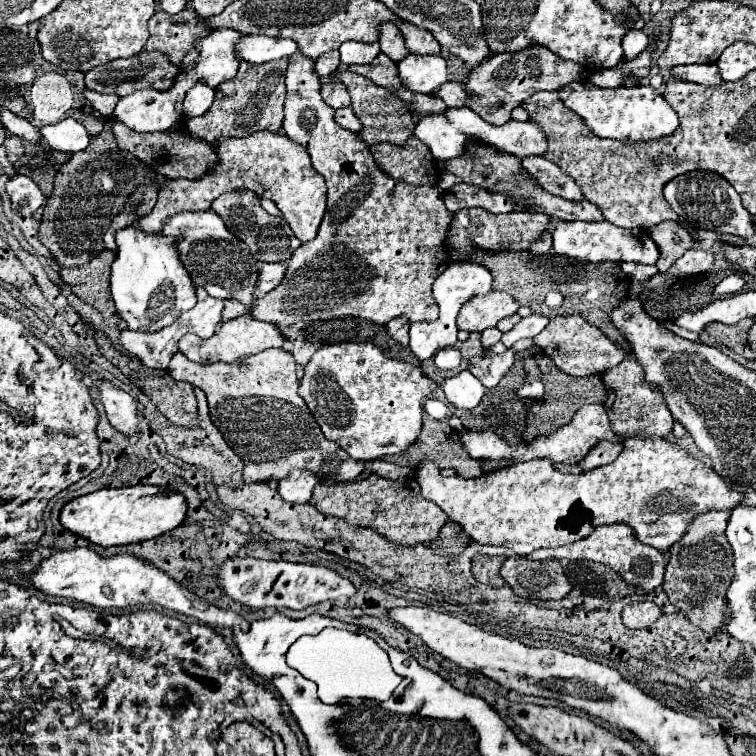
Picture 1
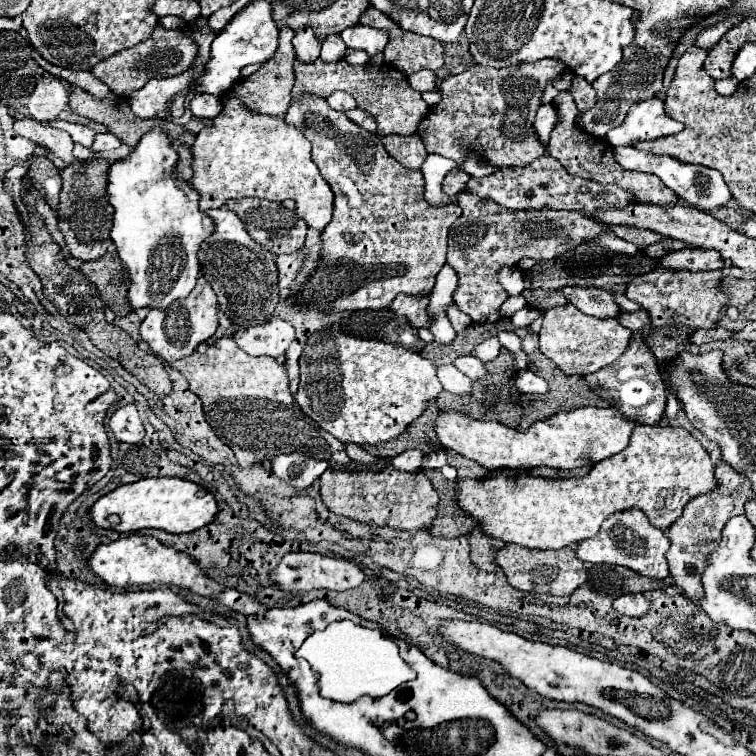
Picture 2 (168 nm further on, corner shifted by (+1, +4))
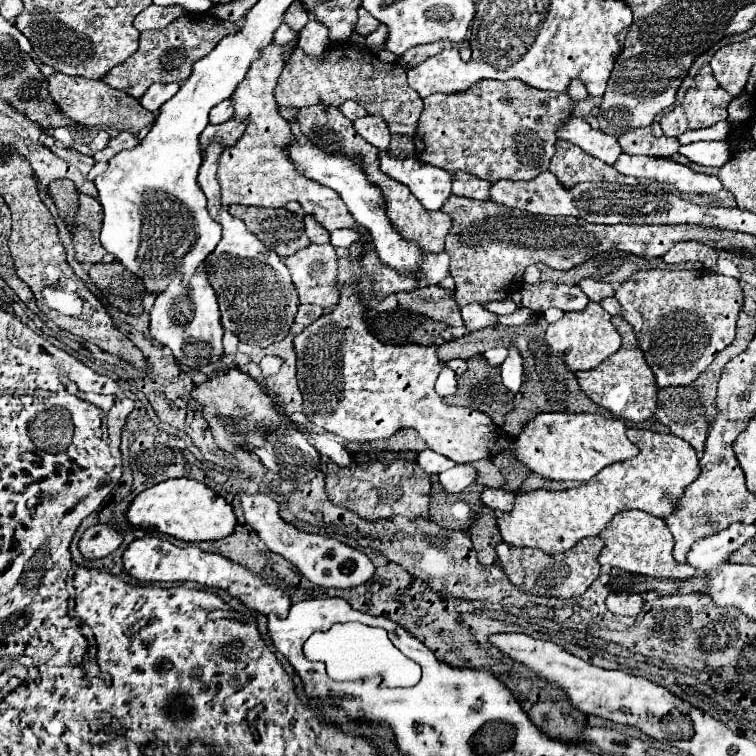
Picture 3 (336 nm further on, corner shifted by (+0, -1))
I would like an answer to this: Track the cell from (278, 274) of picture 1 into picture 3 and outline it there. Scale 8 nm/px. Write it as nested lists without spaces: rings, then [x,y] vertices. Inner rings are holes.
[[[308,245],[302,251],[284,259],[286,267],[292,271],[292,281],[296,283],[300,303],[320,305],[326,311],[334,309],[340,299],[340,289],[336,287],[338,257],[336,249],[326,245]]]

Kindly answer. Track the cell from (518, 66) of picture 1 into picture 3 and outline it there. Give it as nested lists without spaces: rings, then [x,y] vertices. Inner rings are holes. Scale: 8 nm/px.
[[[484,81],[476,87],[468,89],[464,95],[444,95],[434,93],[424,99],[424,111],[418,119],[416,129],[416,157],[422,163],[446,169],[450,173],[454,171],[466,171],[486,181],[530,181],[538,177],[540,173],[548,171],[552,153],[556,151],[556,131],[560,125],[574,113],[576,101],[572,101],[564,93],[548,93],[548,91],[536,91],[532,87],[524,87],[520,81]]]

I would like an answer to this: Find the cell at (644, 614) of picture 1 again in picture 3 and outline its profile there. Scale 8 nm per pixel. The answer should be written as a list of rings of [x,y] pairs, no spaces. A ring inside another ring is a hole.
[[[612,593],[606,605],[616,615],[638,615],[642,611],[642,597],[638,593]]]

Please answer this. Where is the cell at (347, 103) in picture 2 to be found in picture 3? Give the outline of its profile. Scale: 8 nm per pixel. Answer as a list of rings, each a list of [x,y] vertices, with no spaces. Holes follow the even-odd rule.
[[[344,101],[340,107],[338,107],[350,121],[356,121],[358,117],[366,117],[366,109],[362,105],[358,105],[356,101]]]

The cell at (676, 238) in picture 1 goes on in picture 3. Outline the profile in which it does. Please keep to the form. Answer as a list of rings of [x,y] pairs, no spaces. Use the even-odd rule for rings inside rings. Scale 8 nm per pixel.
[[[710,269],[638,271],[628,281],[624,281],[614,295],[622,307],[622,317],[632,325],[632,331],[638,337],[638,347],[644,351],[644,357],[652,367],[658,387],[690,385],[702,371],[708,369],[714,357],[734,341],[736,321],[744,299],[738,279],[714,273]]]

